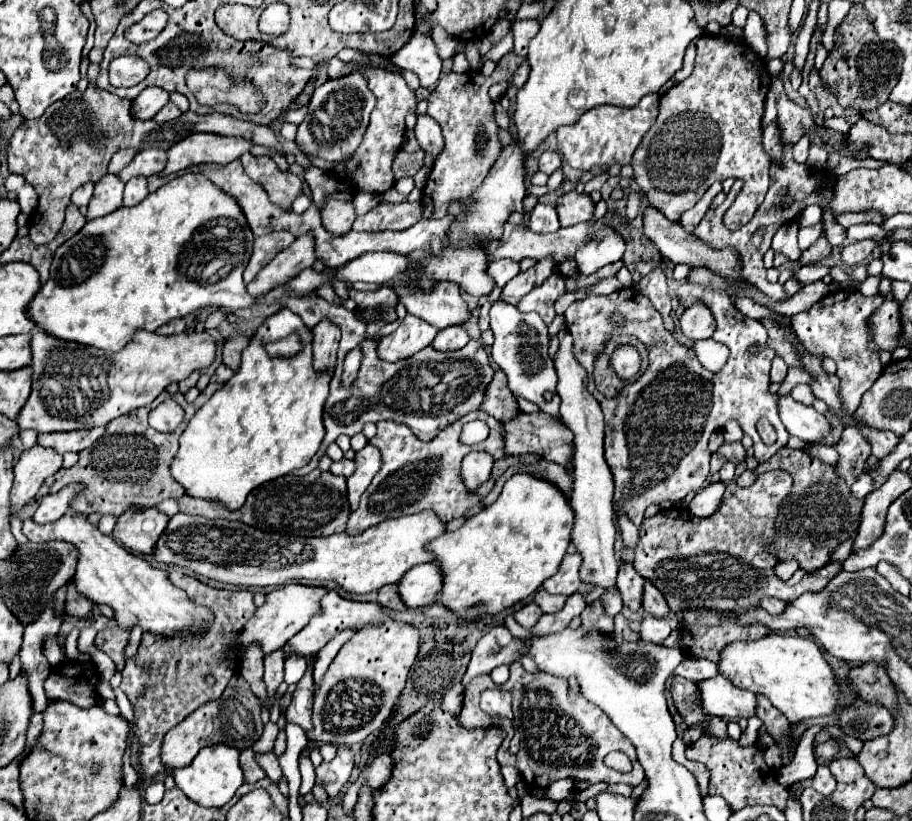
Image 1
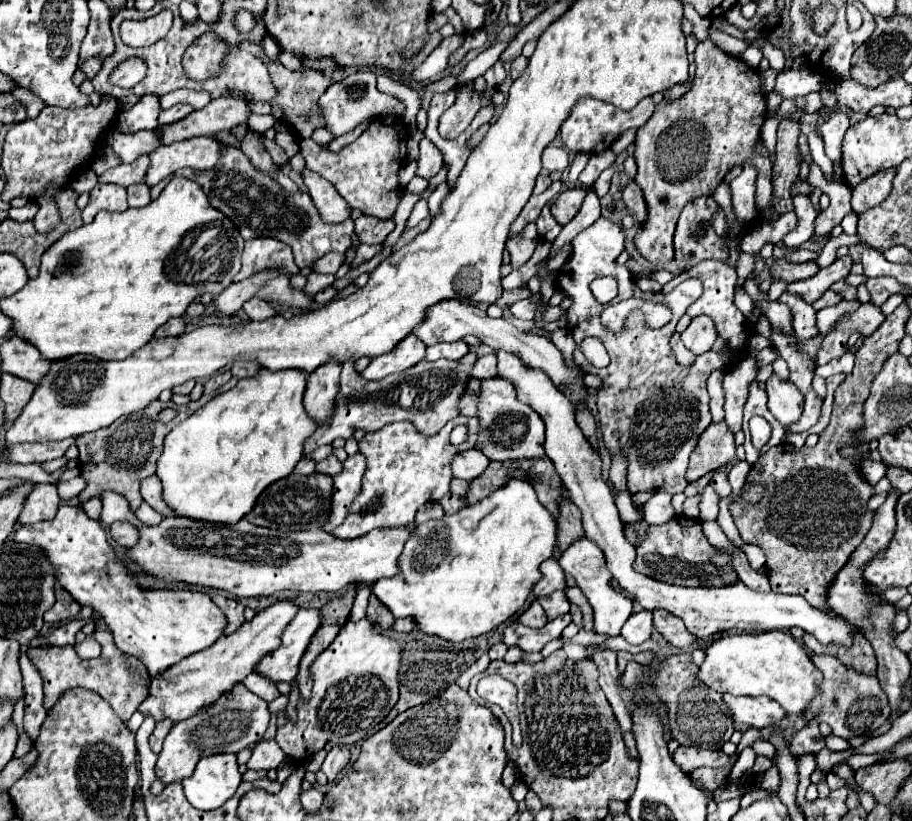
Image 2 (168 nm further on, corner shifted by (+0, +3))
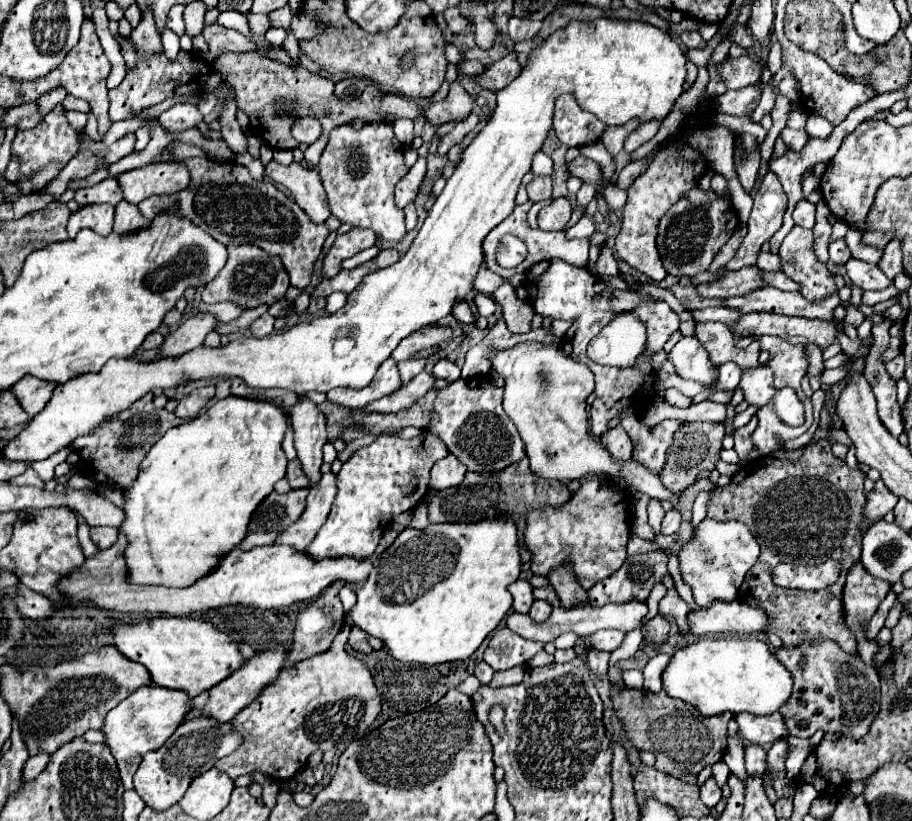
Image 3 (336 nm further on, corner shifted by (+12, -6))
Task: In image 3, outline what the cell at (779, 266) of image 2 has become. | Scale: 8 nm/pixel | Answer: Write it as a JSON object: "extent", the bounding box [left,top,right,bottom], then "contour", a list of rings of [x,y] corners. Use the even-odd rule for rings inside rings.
{"extent":[698,266,768,298],"contour":[[[748,266],[736,272],[728,272],[724,278],[714,280],[710,284],[700,284],[698,294],[704,298],[730,298],[730,296],[746,296],[758,288],[768,286],[762,278],[762,270],[758,266]]]}

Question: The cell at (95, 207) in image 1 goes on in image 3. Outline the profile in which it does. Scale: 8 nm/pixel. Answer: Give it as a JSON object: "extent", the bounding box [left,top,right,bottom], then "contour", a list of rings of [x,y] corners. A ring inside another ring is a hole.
{"extent":[68,204,114,238],"contour":[[[86,204],[70,216],[68,236],[74,238],[82,228],[90,228],[102,236],[112,232],[114,206],[112,204]]]}

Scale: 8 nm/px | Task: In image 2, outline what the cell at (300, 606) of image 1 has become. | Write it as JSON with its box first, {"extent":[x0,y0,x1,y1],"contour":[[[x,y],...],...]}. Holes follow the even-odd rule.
{"extent":[138,601,298,723],"contour":[[[292,601],[274,603],[272,607],[260,611],[252,621],[246,621],[236,633],[218,639],[212,647],[192,653],[190,657],[172,665],[162,675],[152,679],[150,693],[140,703],[138,711],[144,717],[154,717],[154,721],[170,719],[172,723],[178,723],[196,715],[202,707],[216,703],[222,693],[230,691],[236,683],[242,683],[244,677],[254,671],[256,663],[280,645],[280,635],[296,613],[298,607]]]}

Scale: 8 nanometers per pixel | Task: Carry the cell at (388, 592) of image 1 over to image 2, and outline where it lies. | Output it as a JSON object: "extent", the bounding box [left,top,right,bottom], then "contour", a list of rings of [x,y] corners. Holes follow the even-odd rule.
{"extent":[366,595,394,629],"contour":[[[374,595],[370,597],[368,609],[366,609],[366,619],[368,619],[374,627],[380,627],[380,629],[390,629],[392,623],[394,623],[392,613],[390,613]]]}

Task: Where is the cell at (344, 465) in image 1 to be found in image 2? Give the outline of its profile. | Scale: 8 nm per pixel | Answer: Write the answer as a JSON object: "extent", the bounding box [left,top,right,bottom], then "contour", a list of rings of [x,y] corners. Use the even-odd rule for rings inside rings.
{"extent":[316,455,342,475],"contour":[[[328,455],[324,461],[318,461],[316,463],[316,473],[324,473],[324,475],[336,475],[342,471],[342,463],[334,457],[334,455]]]}

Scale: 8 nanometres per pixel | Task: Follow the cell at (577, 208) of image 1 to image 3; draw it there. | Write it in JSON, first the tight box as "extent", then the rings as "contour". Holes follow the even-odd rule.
{"extent":[538,198,572,230],"contour":[[[556,198],[556,200],[552,200],[552,204],[544,206],[538,212],[538,226],[540,226],[540,230],[564,230],[570,216],[572,216],[570,200]]]}

